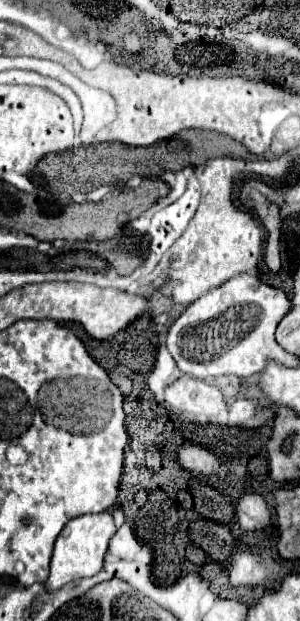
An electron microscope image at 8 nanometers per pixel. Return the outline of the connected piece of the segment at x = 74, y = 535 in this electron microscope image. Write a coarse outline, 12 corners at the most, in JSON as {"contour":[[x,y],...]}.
{"contour":[[110,512],[70,520],[48,590],[98,574],[116,526]]}

